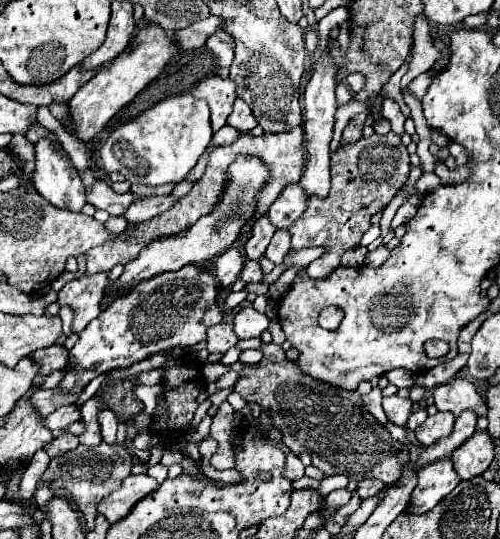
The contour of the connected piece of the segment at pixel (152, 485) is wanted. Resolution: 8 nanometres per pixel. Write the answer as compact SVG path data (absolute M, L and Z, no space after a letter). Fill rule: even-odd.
M128 475L116 491L108 493L98 503L98 513L102 513L110 523L118 523L134 509L140 499L148 497L156 489L158 481L150 475Z

